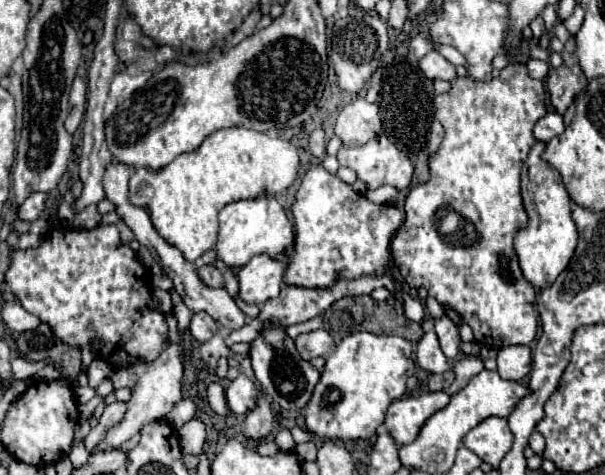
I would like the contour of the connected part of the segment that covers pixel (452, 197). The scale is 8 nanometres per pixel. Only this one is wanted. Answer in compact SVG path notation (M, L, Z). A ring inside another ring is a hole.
M515 63L507 65L501 75L491 81L455 77L451 89L437 95L433 105L445 135L437 153L429 158L429 181L415 187L405 199L405 221L391 241L393 261L409 287L425 287L441 305L455 309L473 329L479 345L493 349L529 345L537 335L535 289L519 267L513 235L527 221L519 193L519 175L535 143L531 135L533 125L547 113L543 81L531 79L525 65Z

